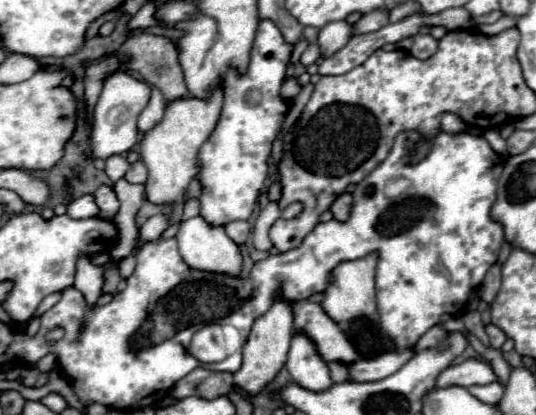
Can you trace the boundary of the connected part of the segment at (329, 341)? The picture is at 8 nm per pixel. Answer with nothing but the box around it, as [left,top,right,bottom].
[294,301,358,363]

